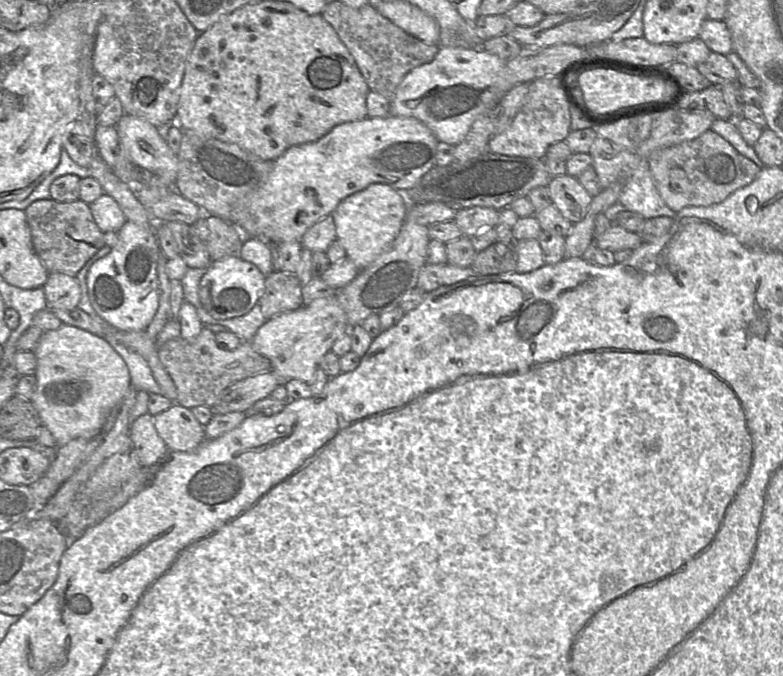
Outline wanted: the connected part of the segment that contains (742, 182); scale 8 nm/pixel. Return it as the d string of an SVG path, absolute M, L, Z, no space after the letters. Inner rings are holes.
M711 129L693 140L655 150L649 156L648 164L661 199L676 213L690 206L711 206L723 202L736 190L751 184L761 170ZM675 168L681 168L686 175L680 192L671 187L670 172Z

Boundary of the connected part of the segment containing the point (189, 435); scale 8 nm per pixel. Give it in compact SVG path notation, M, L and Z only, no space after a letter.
M178 403L153 417L155 428L169 451L190 451L206 439L204 426L191 409Z

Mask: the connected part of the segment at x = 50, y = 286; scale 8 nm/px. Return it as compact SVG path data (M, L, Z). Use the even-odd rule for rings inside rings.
M49 273L43 286L47 309L73 309L78 306L81 298L80 285L76 276L64 273Z

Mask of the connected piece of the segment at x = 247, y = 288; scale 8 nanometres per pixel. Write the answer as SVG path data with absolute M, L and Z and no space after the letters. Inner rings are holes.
M239 256L212 261L199 283L199 298L206 311L216 319L229 319L248 313L265 289L265 275L256 265Z

